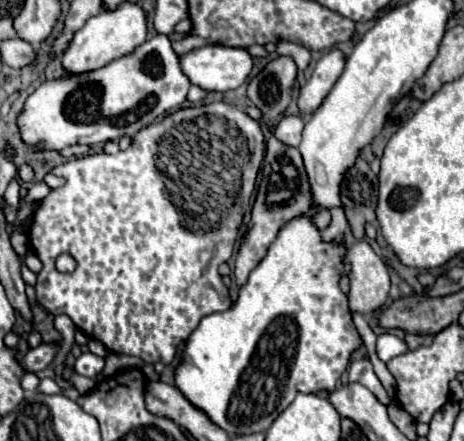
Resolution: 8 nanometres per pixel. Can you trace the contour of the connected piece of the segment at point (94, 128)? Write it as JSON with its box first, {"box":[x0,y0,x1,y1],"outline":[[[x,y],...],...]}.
{"box":[16,34,190,152],"outline":[[[156,34],[138,46],[132,54],[112,60],[110,64],[82,72],[62,74],[44,80],[24,102],[16,124],[22,142],[30,150],[60,152],[72,144],[96,146],[122,136],[134,136],[160,116],[180,108],[186,100],[190,80],[178,68],[178,56],[172,50],[172,38]]]}

